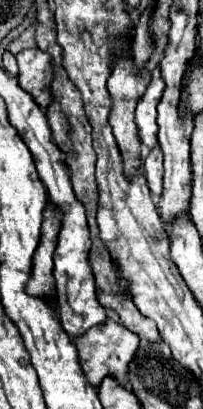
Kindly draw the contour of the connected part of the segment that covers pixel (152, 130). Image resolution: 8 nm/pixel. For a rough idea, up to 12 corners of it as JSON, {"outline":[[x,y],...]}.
{"outline":[[154,70],[136,106],[138,136],[150,150],[158,144],[156,108],[164,80]]}

